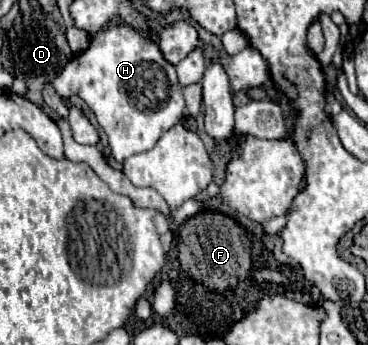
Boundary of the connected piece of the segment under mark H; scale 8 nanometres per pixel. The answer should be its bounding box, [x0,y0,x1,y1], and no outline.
[52,25,184,161]

